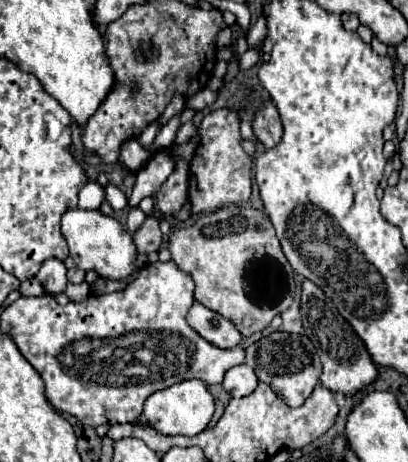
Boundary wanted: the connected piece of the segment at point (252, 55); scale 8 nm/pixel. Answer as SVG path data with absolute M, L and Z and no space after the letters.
M248 49L248 51L240 57L240 71L248 71L248 69L254 67L258 61L260 61L260 55L258 55L256 51Z

